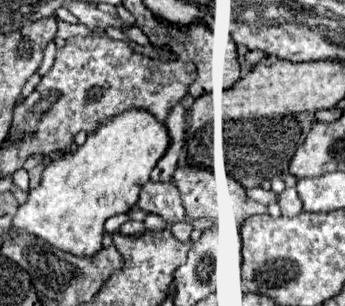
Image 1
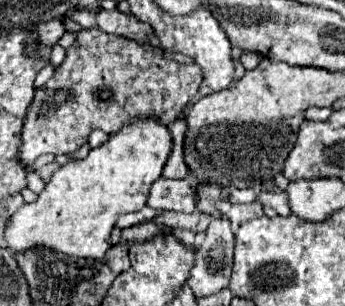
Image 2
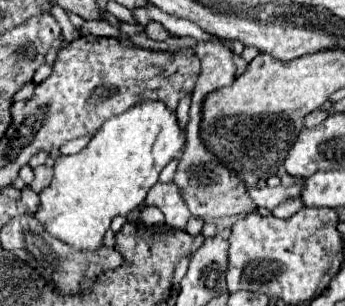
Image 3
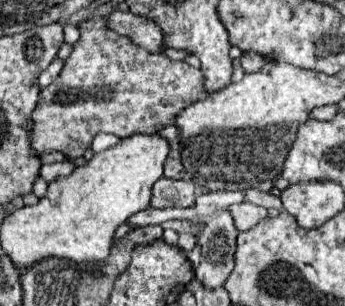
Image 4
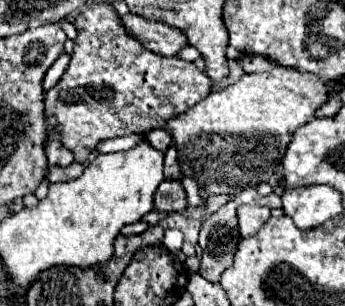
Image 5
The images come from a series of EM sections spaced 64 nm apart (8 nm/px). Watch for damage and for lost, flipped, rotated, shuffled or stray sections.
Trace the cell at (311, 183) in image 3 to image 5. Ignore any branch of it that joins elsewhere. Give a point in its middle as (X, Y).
(308, 207)

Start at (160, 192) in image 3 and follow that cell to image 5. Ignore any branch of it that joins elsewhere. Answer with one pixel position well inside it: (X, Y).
(170, 198)

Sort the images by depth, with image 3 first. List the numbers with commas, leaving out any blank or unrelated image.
3, 1, 2, 4, 5

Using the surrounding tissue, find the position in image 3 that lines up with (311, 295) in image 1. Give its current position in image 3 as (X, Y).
(299, 296)

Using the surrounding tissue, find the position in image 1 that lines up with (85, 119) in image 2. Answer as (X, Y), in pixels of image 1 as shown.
(77, 120)

